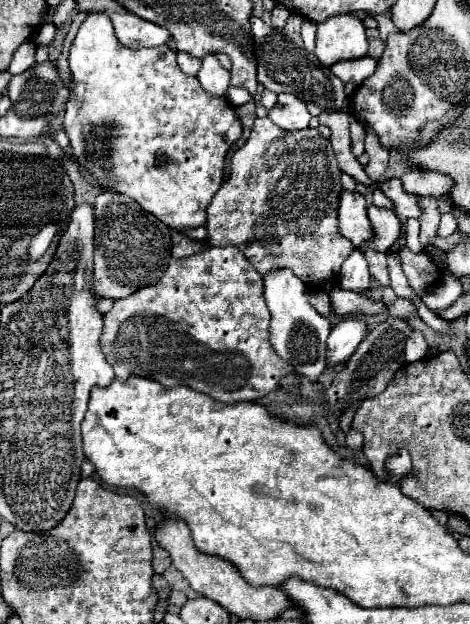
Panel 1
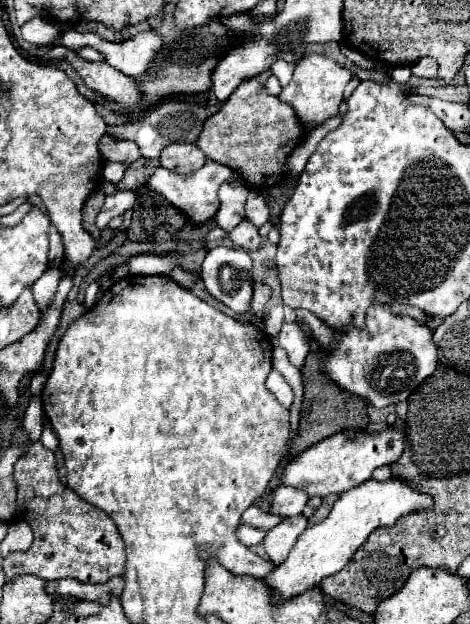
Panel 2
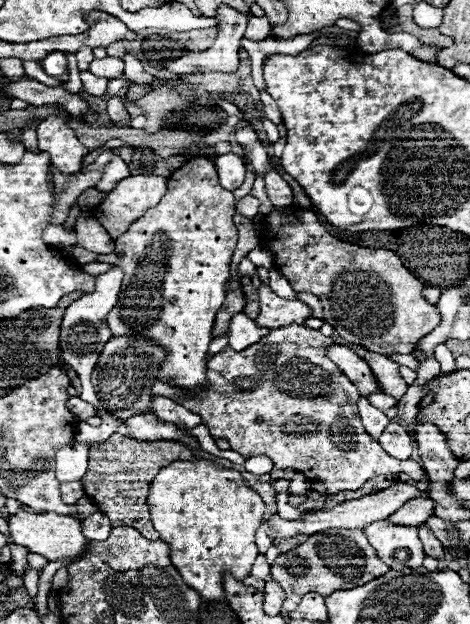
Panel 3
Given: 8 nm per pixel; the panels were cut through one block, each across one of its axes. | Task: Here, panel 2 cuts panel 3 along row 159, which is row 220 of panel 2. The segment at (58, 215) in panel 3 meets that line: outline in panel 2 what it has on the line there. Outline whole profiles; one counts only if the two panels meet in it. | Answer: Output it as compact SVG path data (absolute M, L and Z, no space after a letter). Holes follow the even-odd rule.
M116 192L112 196L106 196L106 202L104 202L104 208L100 210L98 214L98 220L96 220L96 226L102 230L108 226L108 222L112 218L118 218L122 216L126 210L132 210L134 204L138 202L138 194L136 192Z

